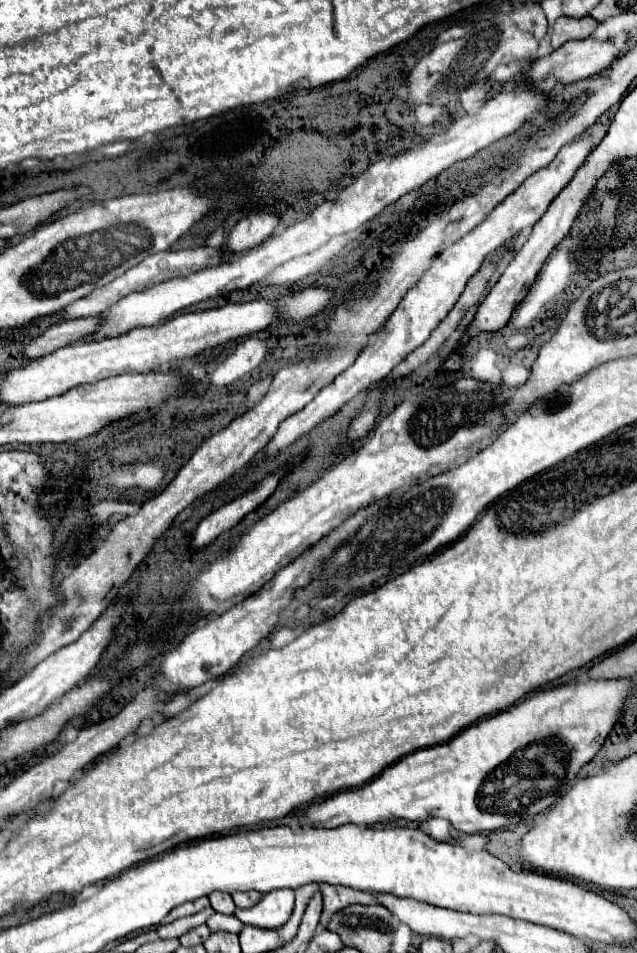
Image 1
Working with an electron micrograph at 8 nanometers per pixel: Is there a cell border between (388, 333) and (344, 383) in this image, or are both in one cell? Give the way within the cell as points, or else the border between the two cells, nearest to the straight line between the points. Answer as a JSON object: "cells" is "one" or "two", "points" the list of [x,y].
{"cells":"one","points":[[353,370]]}

